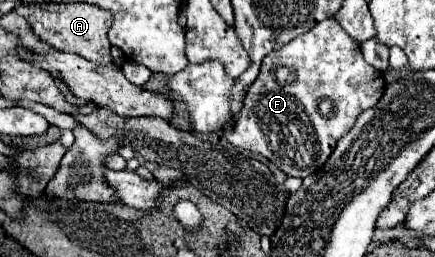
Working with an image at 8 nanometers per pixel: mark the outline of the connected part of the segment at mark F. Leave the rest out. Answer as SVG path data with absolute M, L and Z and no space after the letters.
M333 17L317 23L311 31L299 35L263 59L261 73L249 87L243 109L233 123L233 129L225 131L225 137L233 147L255 151L267 157L289 177L307 177L325 165L337 141L353 127L357 115L373 107L381 99L383 91L383 73L365 63L359 43L355 43Z

